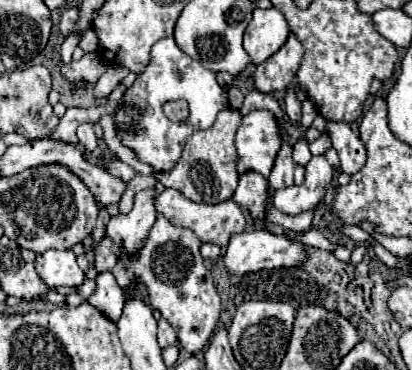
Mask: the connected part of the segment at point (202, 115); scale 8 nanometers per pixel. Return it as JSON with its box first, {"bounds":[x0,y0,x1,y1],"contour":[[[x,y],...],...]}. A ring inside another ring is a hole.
{"bounds":[120,37,228,171],"contour":[[[164,37],[154,45],[152,59],[144,73],[140,73],[134,85],[124,93],[120,105],[136,103],[142,109],[142,115],[132,111],[132,119],[138,123],[138,131],[120,131],[120,139],[130,147],[136,157],[158,171],[170,171],[184,149],[184,143],[196,129],[208,129],[216,121],[216,115],[228,107],[228,93],[216,81],[216,73],[202,67],[196,59],[188,57],[174,41],[174,37]],[[184,99],[190,107],[190,119],[186,123],[172,123],[166,119],[162,107],[166,101]]]}

